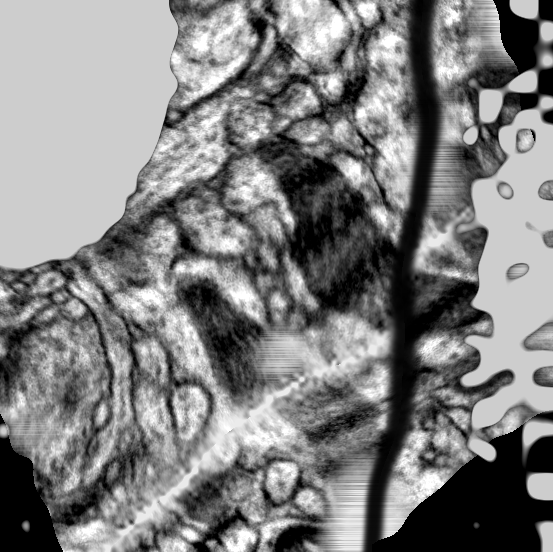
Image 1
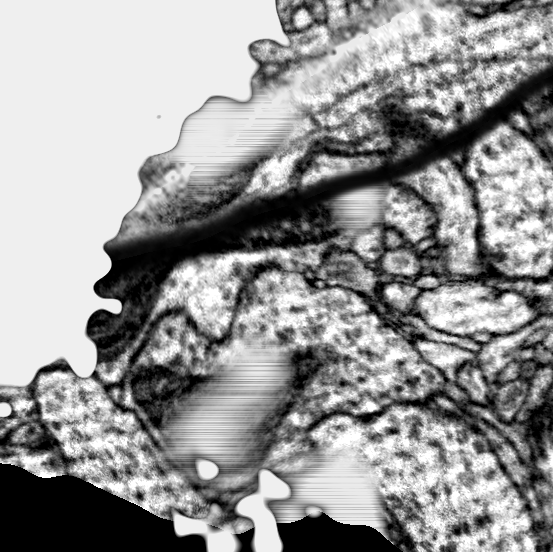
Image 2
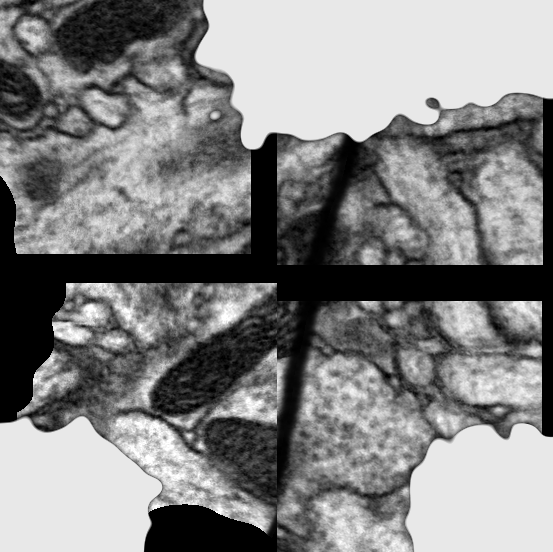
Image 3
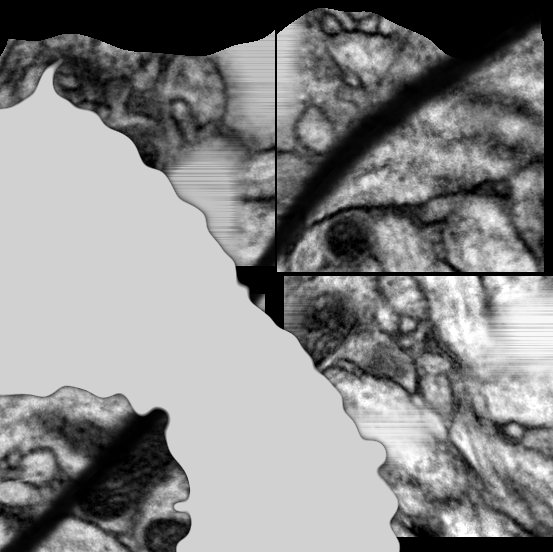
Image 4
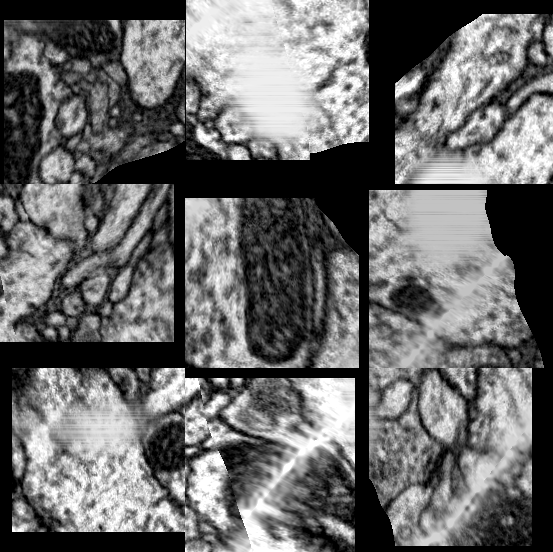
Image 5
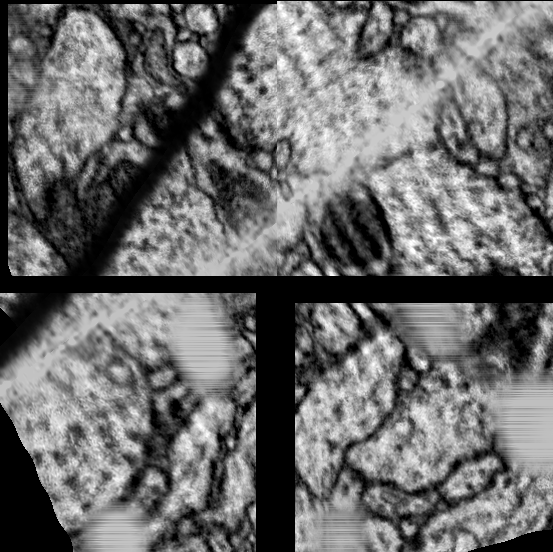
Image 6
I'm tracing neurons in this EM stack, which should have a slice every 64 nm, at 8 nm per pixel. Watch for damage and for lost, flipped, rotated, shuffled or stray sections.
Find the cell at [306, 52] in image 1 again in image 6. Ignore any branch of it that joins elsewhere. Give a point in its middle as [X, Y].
[301, 531]

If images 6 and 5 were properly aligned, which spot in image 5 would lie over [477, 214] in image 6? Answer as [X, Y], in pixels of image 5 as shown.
[95, 508]

